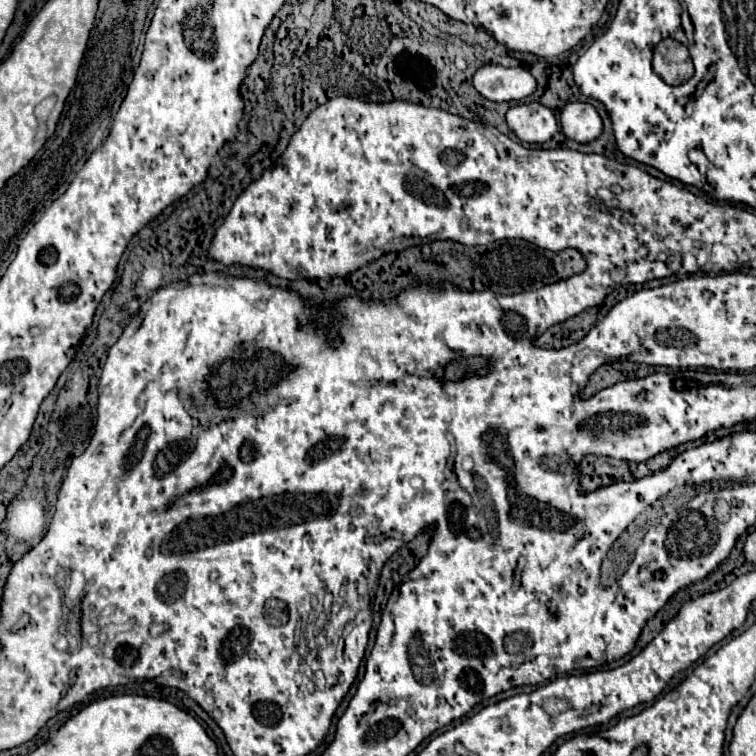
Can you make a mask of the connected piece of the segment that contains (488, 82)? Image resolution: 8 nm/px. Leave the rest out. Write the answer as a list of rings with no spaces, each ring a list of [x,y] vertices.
[[[485,64],[473,74],[473,86],[487,100],[519,102],[535,92],[537,82],[525,68],[505,68],[497,64]]]

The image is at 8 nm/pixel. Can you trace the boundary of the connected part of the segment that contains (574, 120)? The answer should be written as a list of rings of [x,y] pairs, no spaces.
[[[569,102],[561,110],[561,128],[575,142],[591,142],[603,132],[599,112],[587,102]]]

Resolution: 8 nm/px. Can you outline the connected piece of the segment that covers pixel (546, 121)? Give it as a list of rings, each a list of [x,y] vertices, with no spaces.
[[[541,102],[515,104],[507,112],[507,126],[529,144],[541,144],[557,132],[557,120],[551,108]]]

